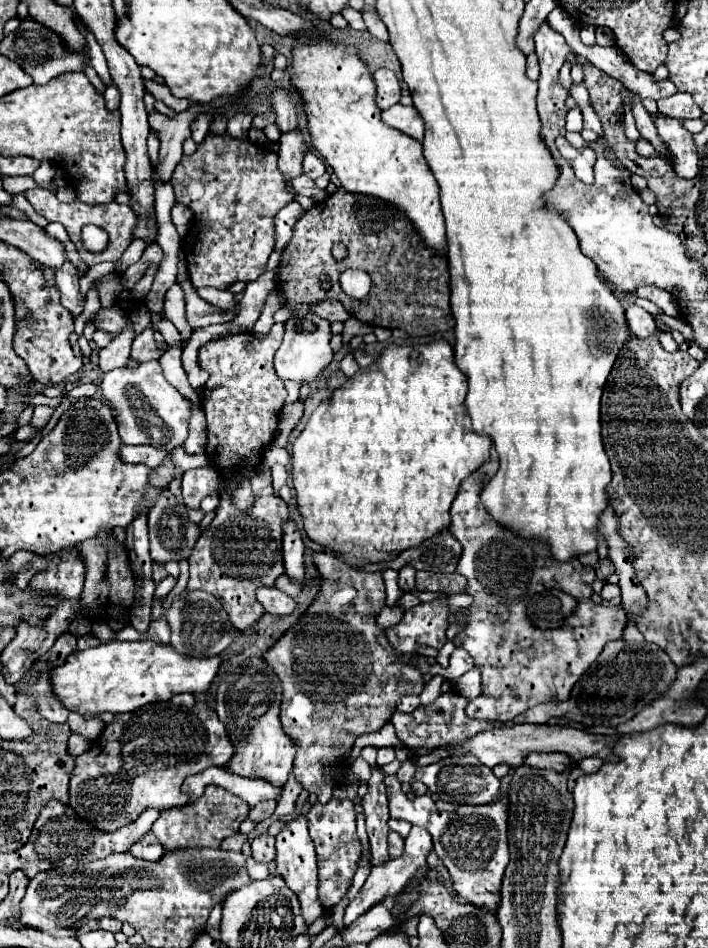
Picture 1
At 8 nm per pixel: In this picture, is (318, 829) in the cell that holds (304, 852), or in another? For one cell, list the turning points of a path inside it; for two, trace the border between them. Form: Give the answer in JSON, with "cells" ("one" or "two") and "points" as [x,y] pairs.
{"cells":"two","points":[[306,816],[308,821],[309,835],[313,840],[317,858],[318,894],[325,911]]}

